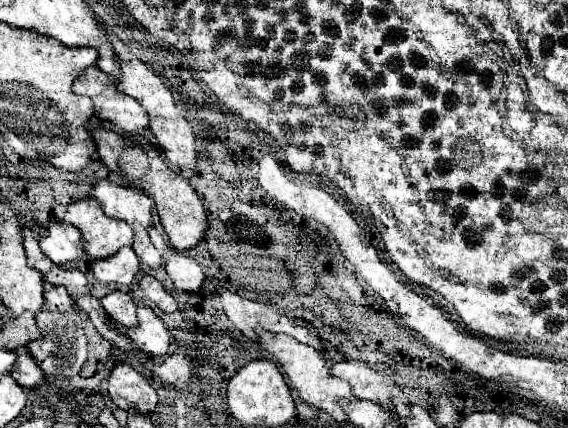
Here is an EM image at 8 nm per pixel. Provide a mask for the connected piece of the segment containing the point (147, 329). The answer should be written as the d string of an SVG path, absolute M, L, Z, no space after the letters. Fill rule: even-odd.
M138 306L136 314L138 314L138 324L126 330L128 338L136 342L136 346L154 356L166 354L170 346L170 332L164 328L162 320L154 314L150 306Z

